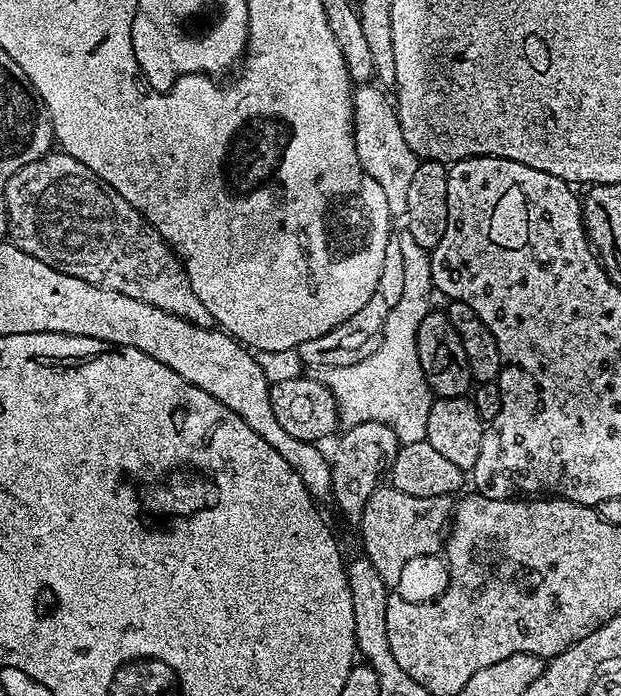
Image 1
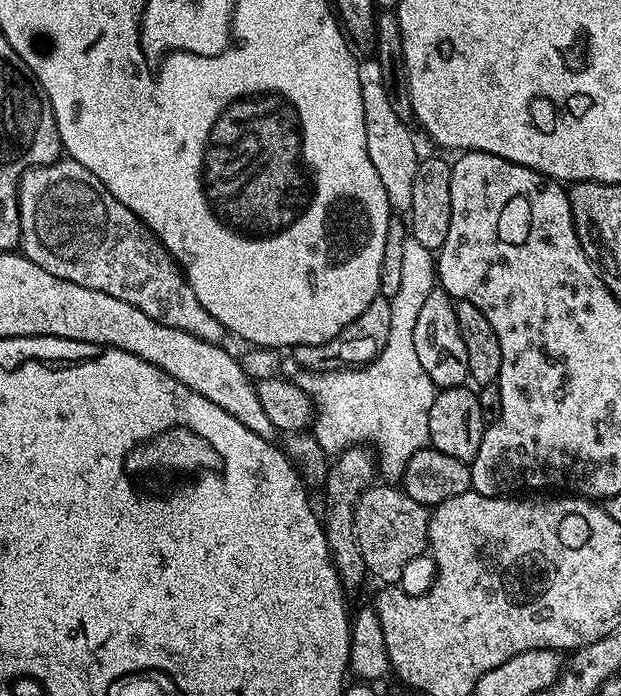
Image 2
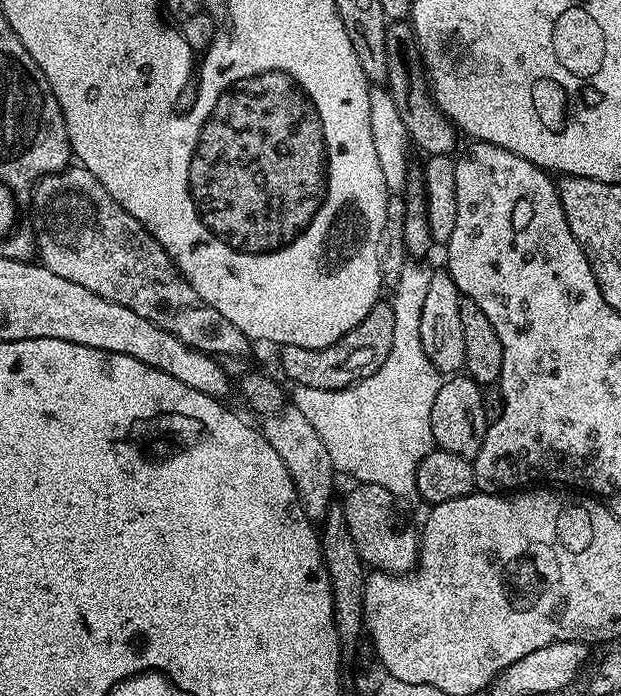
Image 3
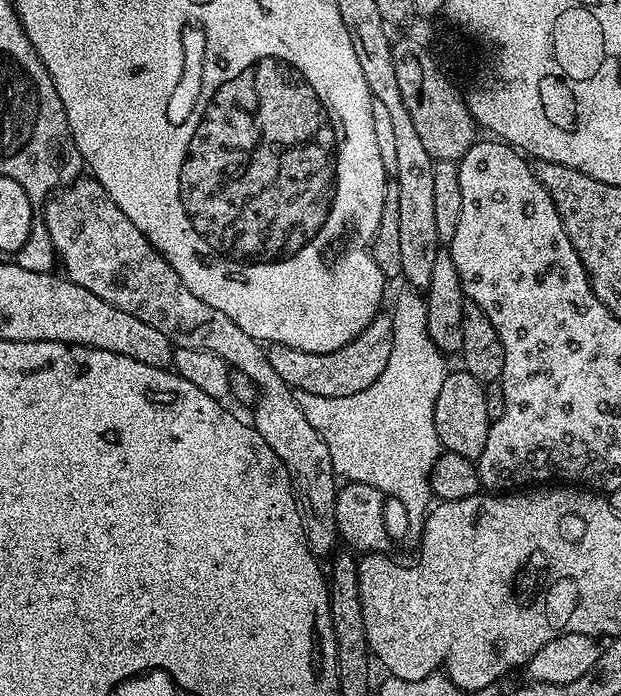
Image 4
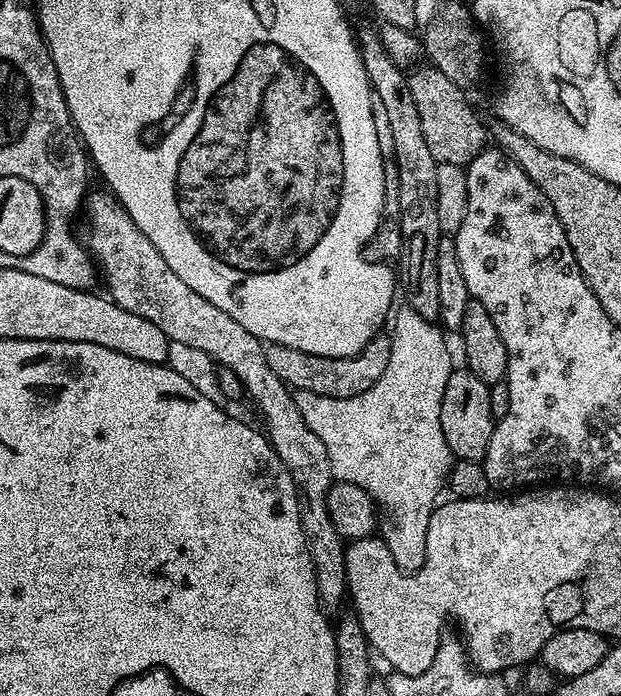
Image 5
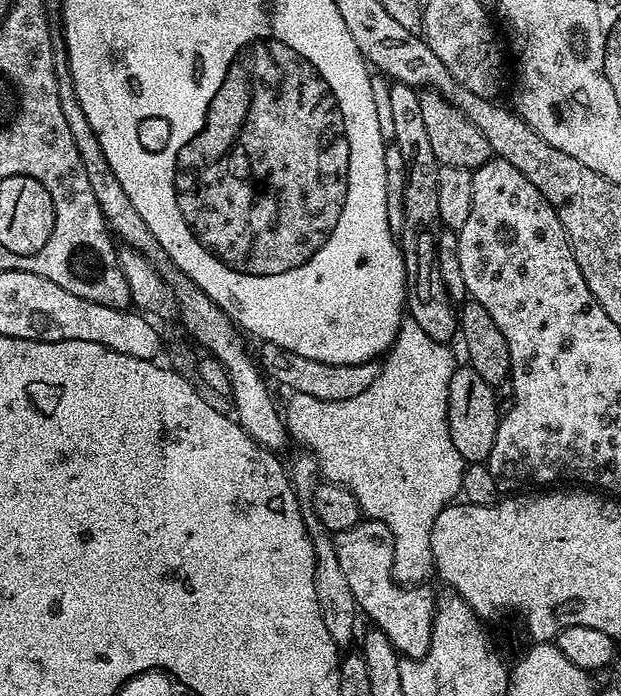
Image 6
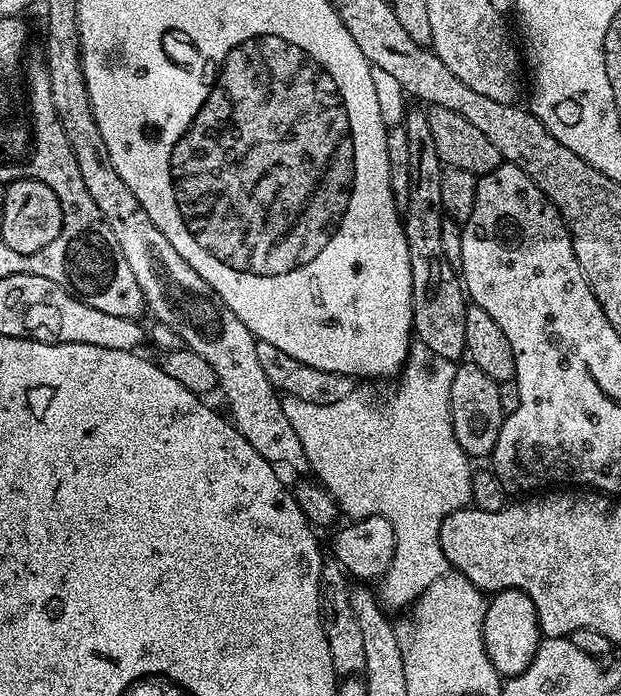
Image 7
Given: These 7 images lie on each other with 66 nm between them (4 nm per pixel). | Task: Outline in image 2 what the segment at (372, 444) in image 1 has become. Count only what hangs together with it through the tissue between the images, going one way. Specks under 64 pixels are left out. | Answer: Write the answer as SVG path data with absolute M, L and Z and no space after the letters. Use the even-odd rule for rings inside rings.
M357 446L348 448L329 463L328 476L322 485L322 493L324 492L322 523L326 542L332 555L332 565L336 567L340 584L346 590L362 587L364 579L369 579L370 576L366 562L362 558L362 550L358 550L358 538L354 534L354 510L358 506L360 495L372 487L377 476L377 457L367 447Z

